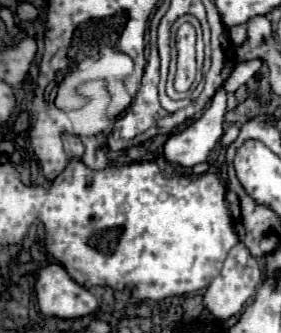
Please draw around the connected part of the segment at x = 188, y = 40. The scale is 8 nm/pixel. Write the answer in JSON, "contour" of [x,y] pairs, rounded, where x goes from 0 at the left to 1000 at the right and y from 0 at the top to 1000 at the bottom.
{"contour":[[[651,72],[630,90],[630,222],[623,270],[665,276],[694,240],[694,84]]]}

